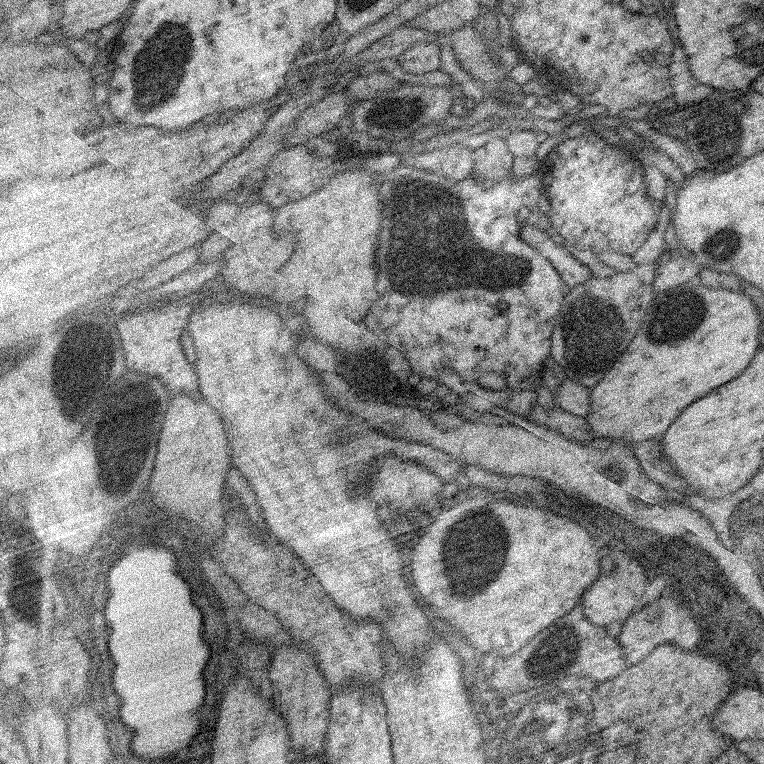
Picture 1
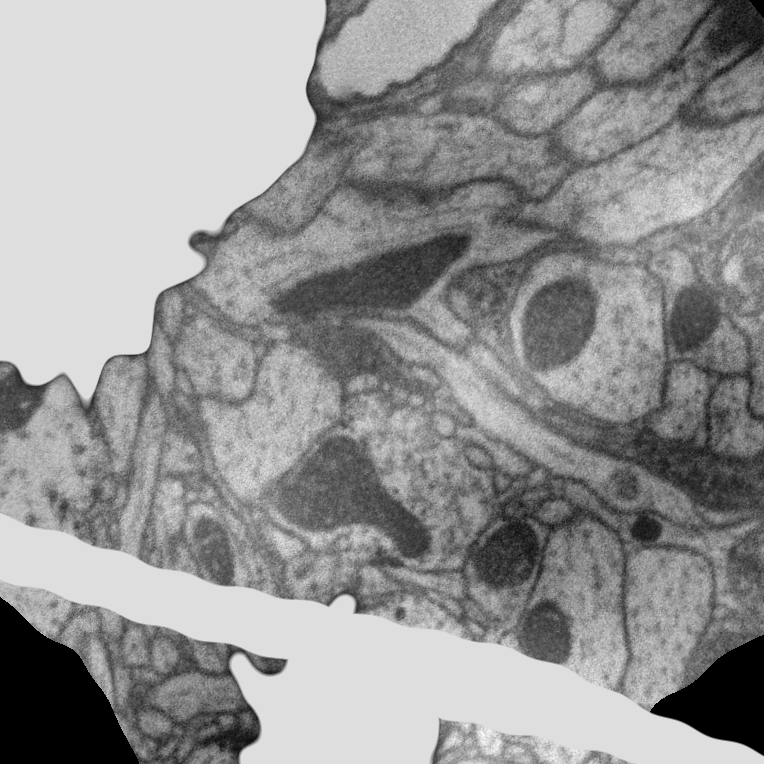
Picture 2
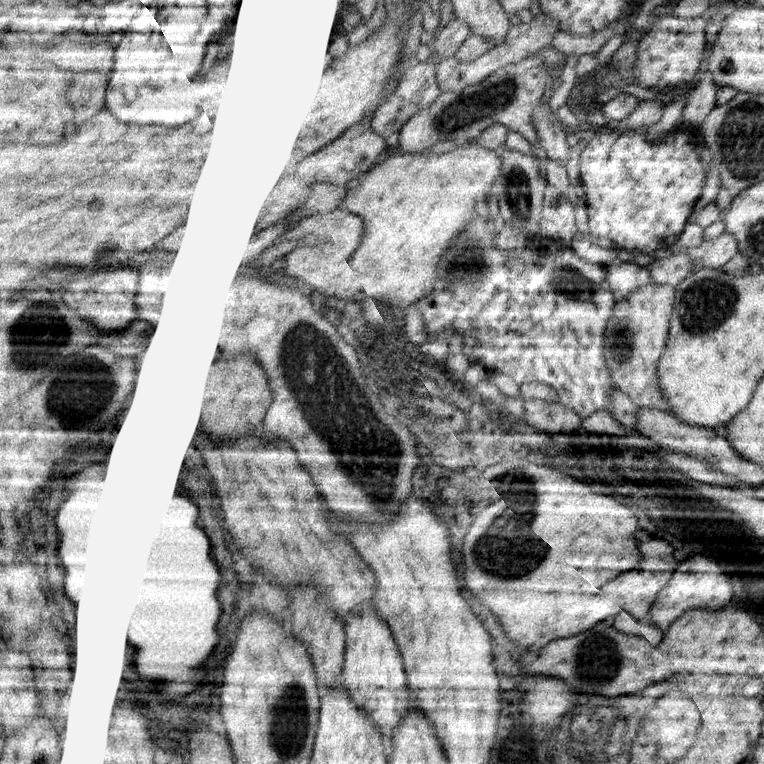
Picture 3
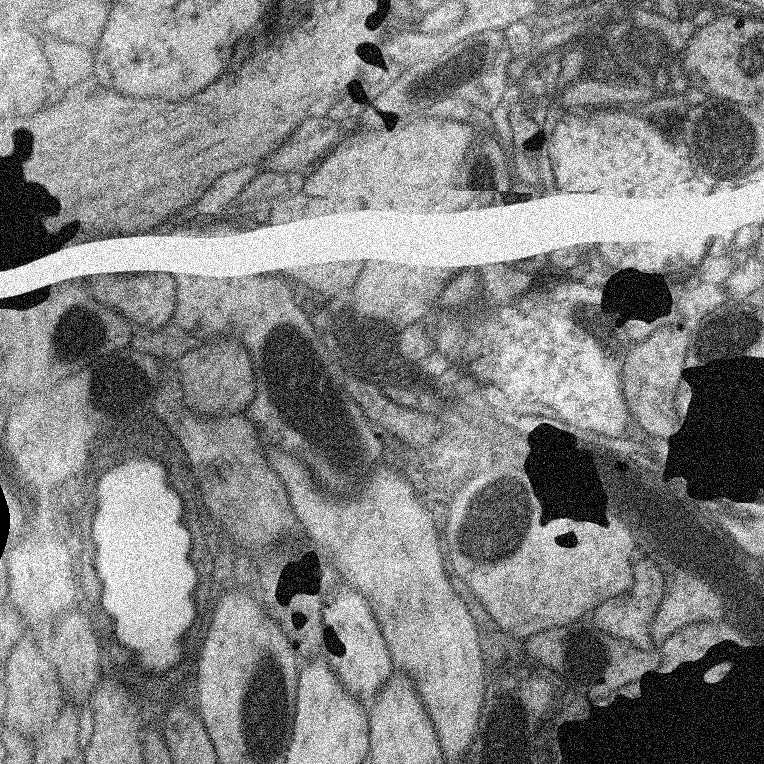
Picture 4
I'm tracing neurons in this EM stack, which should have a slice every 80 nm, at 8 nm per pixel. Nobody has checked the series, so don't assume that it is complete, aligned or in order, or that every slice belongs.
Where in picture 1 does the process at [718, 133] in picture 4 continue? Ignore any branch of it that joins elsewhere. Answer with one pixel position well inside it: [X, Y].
[725, 133]

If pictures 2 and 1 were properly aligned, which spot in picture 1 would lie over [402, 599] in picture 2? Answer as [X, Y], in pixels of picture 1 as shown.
[564, 222]

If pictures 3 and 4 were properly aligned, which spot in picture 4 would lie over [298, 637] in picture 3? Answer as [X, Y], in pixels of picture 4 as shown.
[276, 638]

